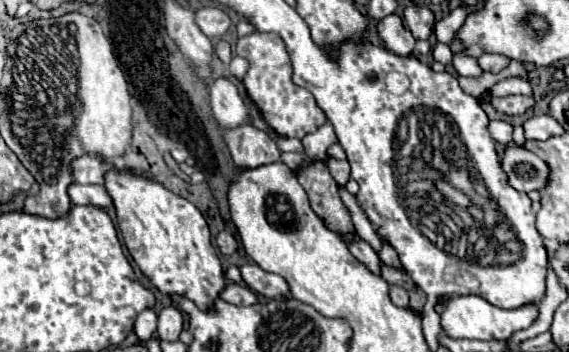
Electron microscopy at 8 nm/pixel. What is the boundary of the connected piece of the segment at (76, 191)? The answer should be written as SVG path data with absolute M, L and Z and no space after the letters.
M70 183L68 195L70 195L70 201L74 205L94 205L94 207L108 207L108 205L112 205L112 199L106 193L104 185Z

